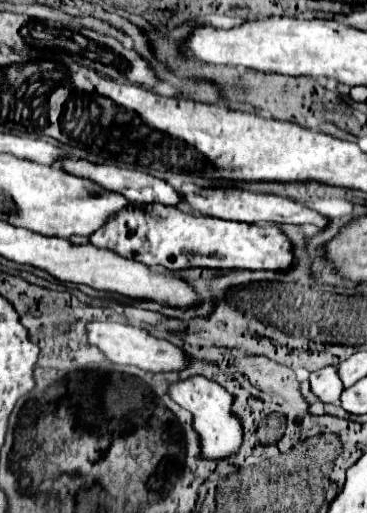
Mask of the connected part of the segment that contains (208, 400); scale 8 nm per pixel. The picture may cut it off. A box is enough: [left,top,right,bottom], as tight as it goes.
[170,375,244,461]

